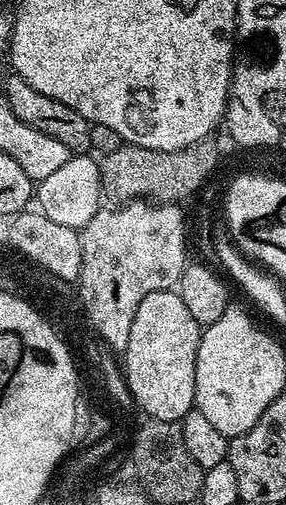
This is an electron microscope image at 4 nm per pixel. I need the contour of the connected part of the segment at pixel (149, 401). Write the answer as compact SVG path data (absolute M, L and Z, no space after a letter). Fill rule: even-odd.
M177 291L153 293L136 307L136 319L132 319L132 335L128 335L128 347L124 350L124 372L135 406L146 412L151 421L181 422L188 411L195 408L196 395L196 355L198 354L198 338L200 327L196 319L192 319L188 307L184 307L184 299L180 299Z

